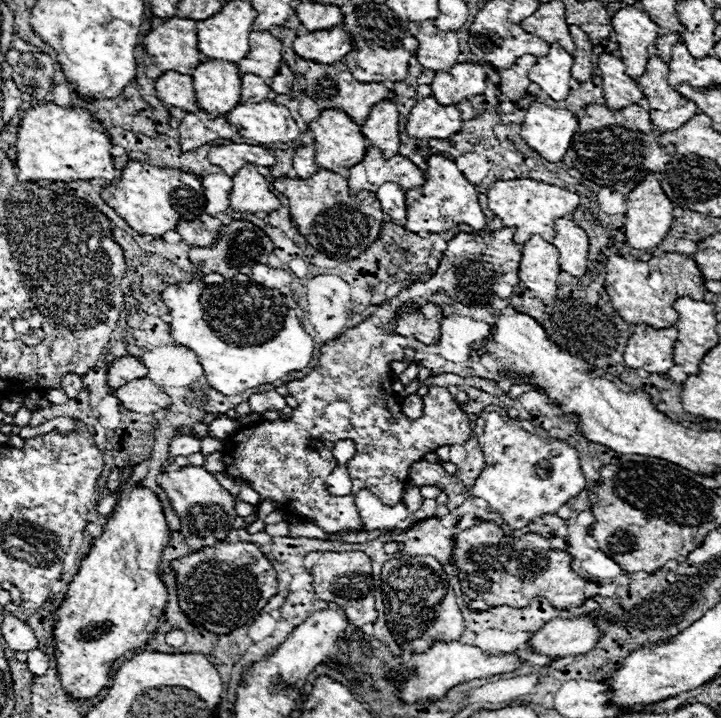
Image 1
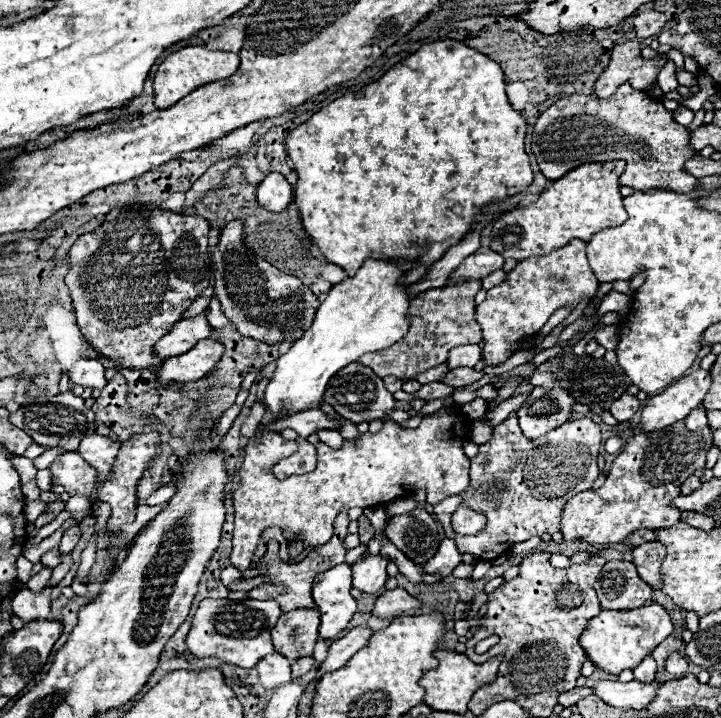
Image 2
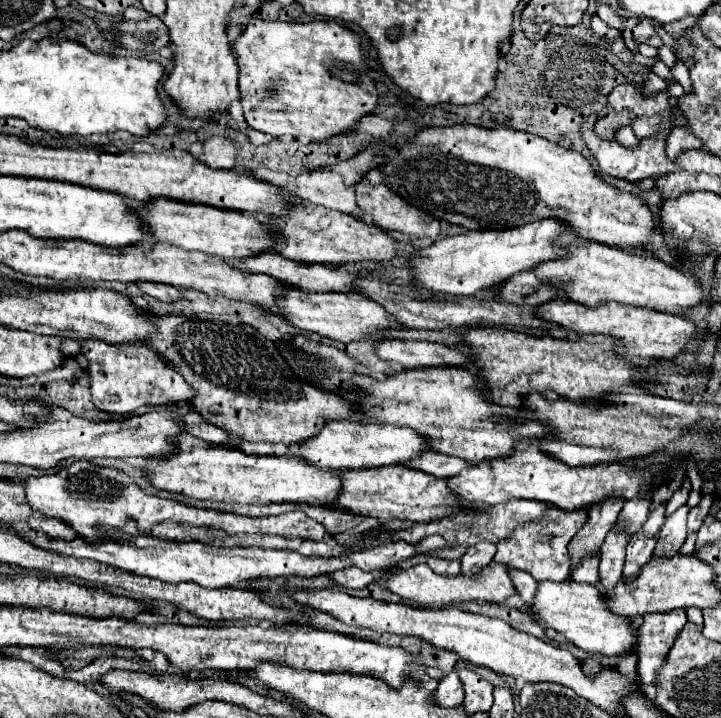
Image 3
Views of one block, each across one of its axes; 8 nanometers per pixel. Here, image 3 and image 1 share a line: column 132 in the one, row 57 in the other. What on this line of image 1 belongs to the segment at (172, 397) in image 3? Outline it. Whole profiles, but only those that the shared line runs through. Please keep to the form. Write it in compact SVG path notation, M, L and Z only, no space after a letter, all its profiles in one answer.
M376 2L358 4L352 14L344 16L342 28L350 34L354 42L354 50L344 56L344 62L358 82L398 82L406 78L408 60L418 48L418 40L410 34L408 24L408 20L398 18L386 4Z

